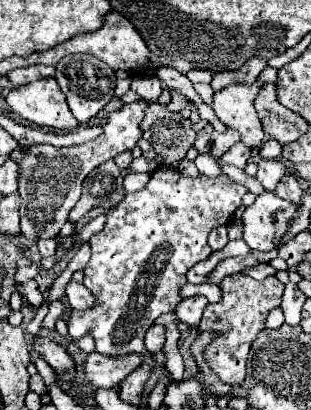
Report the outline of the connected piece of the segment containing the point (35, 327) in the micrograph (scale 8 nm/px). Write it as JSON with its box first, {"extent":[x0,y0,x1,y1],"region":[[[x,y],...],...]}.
{"extent":[26,304,48,335],"region":[[[42,304],[38,309],[38,312],[35,315],[34,319],[27,324],[26,332],[32,335],[36,335],[42,328],[41,325],[47,313],[48,313],[48,305]]]}

